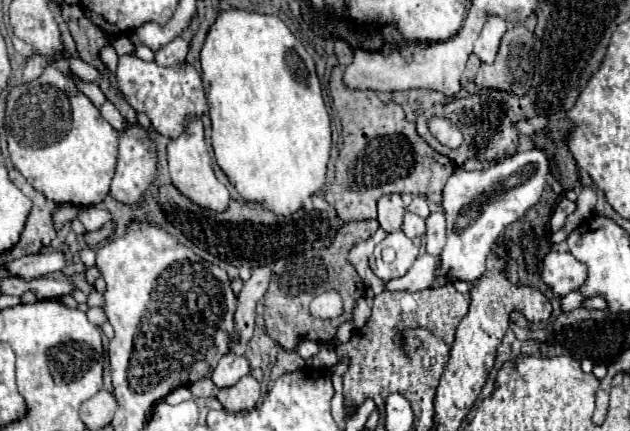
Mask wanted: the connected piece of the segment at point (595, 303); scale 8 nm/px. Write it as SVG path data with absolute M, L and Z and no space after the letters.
M596 295L596 297L588 297L588 301L582 303L582 309L586 309L586 311L606 311L608 303L604 301L604 297Z

